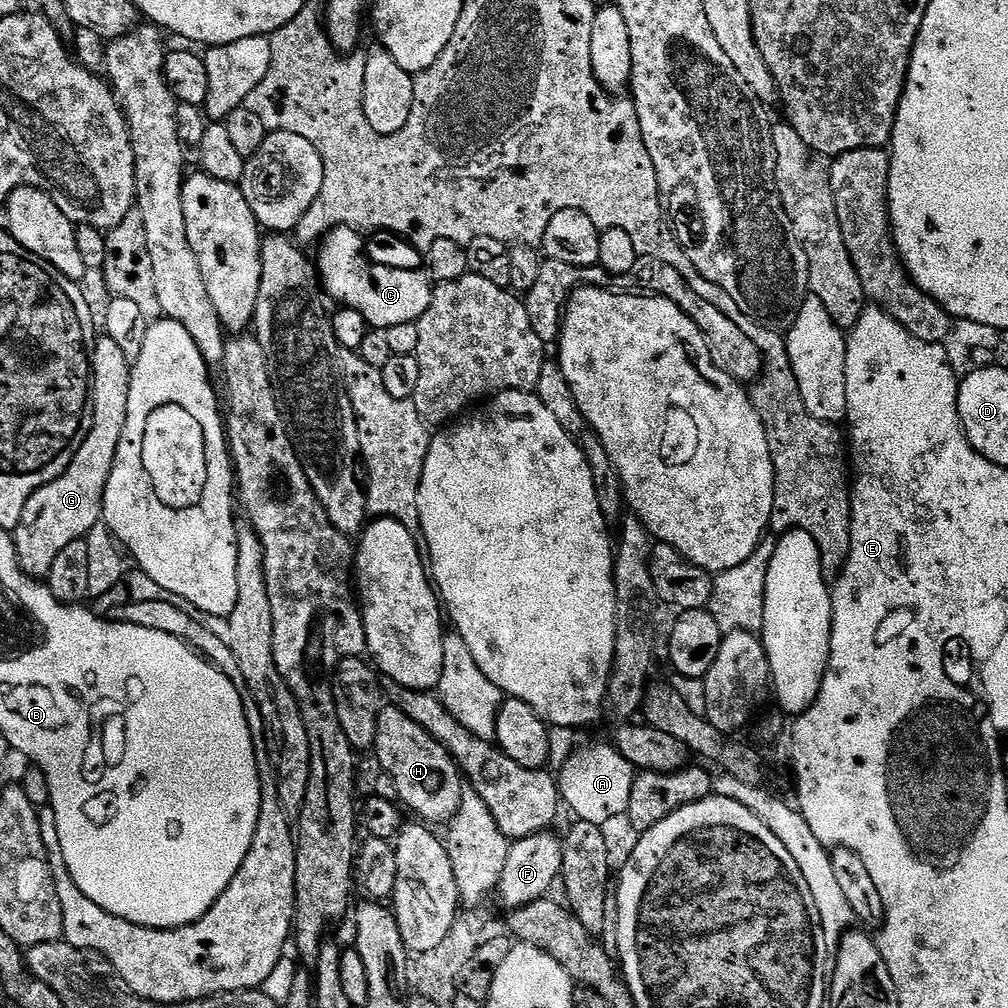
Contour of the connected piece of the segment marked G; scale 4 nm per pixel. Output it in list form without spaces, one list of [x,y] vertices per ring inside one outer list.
[[[107,336],[95,341],[94,349],[90,354],[90,415],[76,453],[72,455],[70,466],[54,482],[42,486],[26,502],[22,510],[22,518],[14,530],[16,557],[20,568],[27,576],[33,578],[47,577],[50,569],[55,566],[55,558],[60,551],[75,540],[85,539],[88,531],[97,523],[101,523],[104,515],[104,491],[106,482],[110,478],[112,464],[116,460],[118,442],[121,440],[121,431],[125,426],[126,410],[128,409],[129,382],[131,380],[130,363],[125,358],[120,346]]]

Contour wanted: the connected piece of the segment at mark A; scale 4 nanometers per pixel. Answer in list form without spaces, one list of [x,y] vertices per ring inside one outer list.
[[[596,744],[576,751],[564,764],[561,774],[558,774],[559,794],[563,803],[576,814],[579,821],[593,823],[601,827],[607,820],[627,813],[630,802],[630,792],[632,790],[636,769],[621,755],[619,749],[613,745]]]

